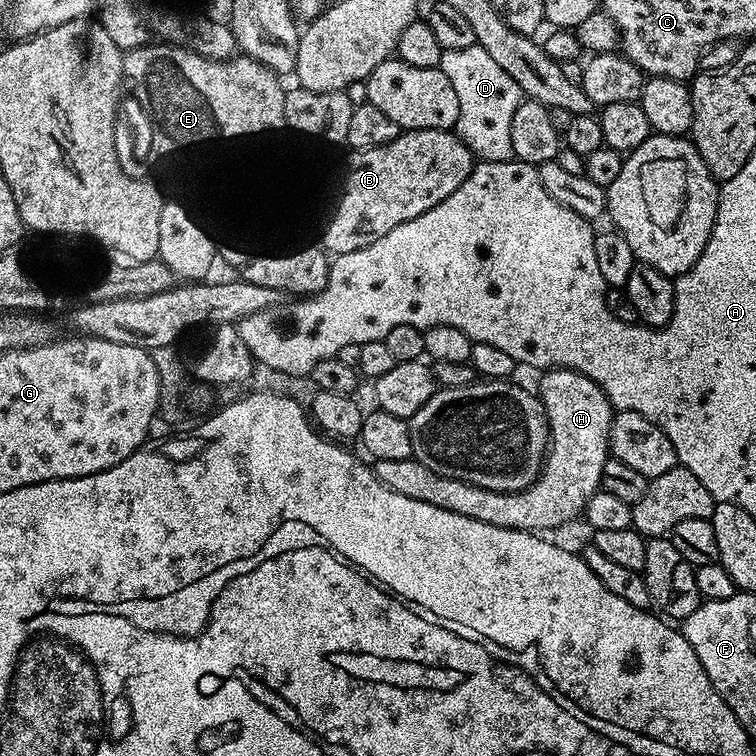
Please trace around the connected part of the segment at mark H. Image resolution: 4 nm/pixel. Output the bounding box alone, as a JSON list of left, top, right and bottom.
[374,368,614,533]

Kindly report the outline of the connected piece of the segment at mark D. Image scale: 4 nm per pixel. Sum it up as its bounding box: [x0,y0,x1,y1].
[440,44,522,162]

